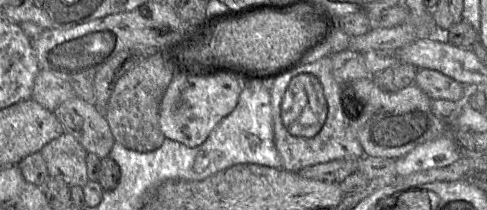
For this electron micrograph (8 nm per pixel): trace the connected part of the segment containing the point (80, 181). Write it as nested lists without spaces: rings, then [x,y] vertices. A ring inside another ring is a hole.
[[[63,133],[46,144],[40,153],[50,177],[62,179],[69,186],[83,188],[88,183],[87,151],[72,135]]]

